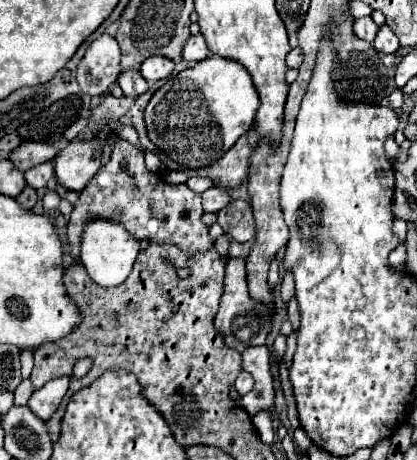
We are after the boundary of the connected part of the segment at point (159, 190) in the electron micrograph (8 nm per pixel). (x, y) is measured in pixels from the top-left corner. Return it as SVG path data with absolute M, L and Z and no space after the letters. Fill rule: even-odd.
M121 140L113 148L109 162L101 166L101 170L79 194L67 226L69 252L74 259L79 258L81 224L85 222L85 216L105 216L109 220L117 220L137 240L181 244L181 248L189 254L203 252L213 246L213 240L207 234L207 226L201 222L201 214L201 194L193 192L185 184L167 184L157 174L149 172L143 160L143 150L135 148L127 140Z

